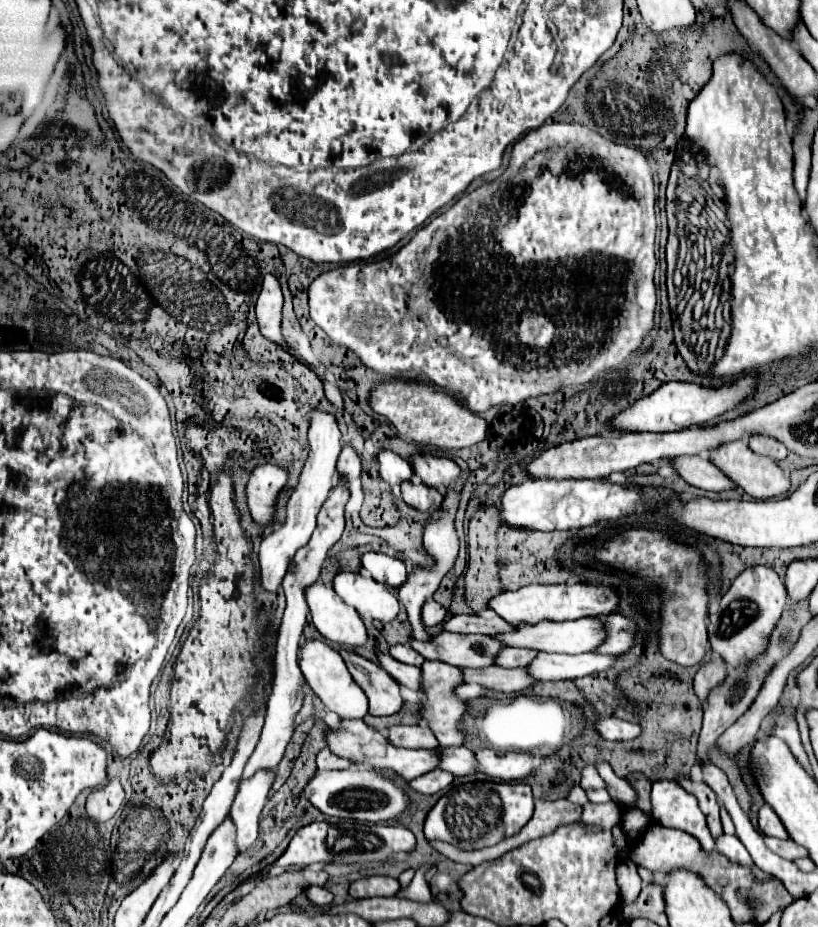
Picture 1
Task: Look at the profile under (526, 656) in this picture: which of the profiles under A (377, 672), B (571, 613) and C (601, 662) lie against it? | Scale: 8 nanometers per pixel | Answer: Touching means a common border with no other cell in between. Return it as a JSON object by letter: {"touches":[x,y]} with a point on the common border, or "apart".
{"A":"apart","B":"apart","C":{"touches":[534,659]}}

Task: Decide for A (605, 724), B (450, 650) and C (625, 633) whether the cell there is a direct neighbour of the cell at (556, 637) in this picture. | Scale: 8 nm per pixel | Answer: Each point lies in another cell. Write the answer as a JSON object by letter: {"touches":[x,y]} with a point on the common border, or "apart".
{"A":"apart","B":{"touches":[501,640]},"C":{"touches":[608,634]}}

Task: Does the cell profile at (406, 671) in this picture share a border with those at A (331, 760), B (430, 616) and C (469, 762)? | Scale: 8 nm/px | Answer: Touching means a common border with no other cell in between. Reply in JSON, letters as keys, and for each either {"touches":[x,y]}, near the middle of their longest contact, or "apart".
{"A":"apart","B":"apart","C":"apart"}

